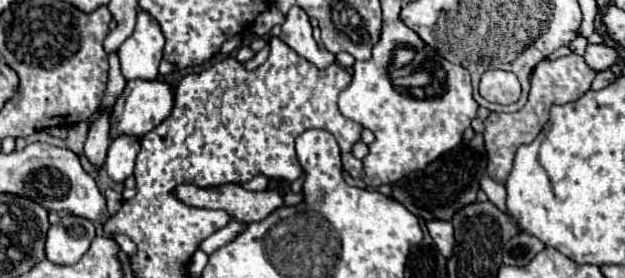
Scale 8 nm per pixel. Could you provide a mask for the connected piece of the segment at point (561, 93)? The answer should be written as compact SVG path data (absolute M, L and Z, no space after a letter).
M570 53L570 55L554 59L554 61L540 61L532 73L532 89L530 89L526 105L516 113L490 113L490 117L484 121L484 125L486 125L484 147L488 153L488 169L486 169L488 177L494 179L496 183L504 185L510 175L516 149L520 145L532 143L536 139L536 135L548 121L550 107L564 105L564 103L570 103L570 101L576 101L578 97L582 97L590 89L594 77L596 77L596 71L588 69L588 63L584 61L584 57L580 57L576 53Z

